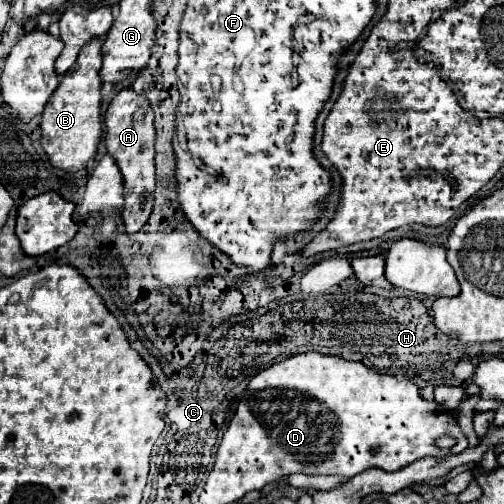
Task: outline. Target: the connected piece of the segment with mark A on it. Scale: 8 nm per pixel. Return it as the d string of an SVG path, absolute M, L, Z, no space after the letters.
M133 87L121 89L115 99L109 103L107 113L105 113L105 145L109 155L115 157L121 175L123 175L123 193L125 193L125 207L123 207L123 221L125 221L125 231L135 233L139 231L153 209L153 199L155 199L155 125L153 125L153 109L149 101L135 93Z

